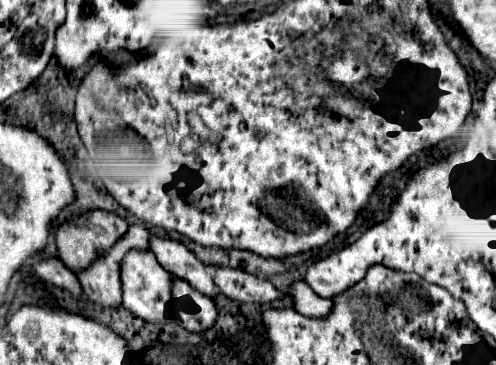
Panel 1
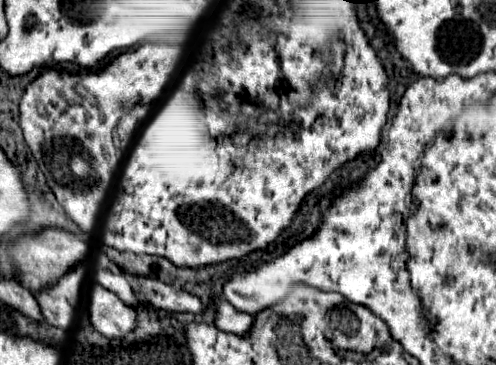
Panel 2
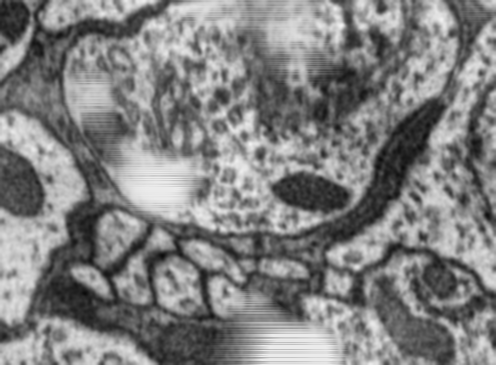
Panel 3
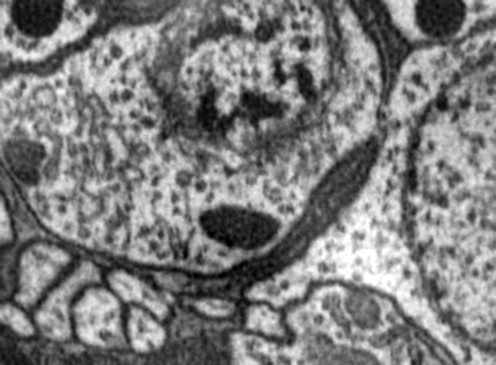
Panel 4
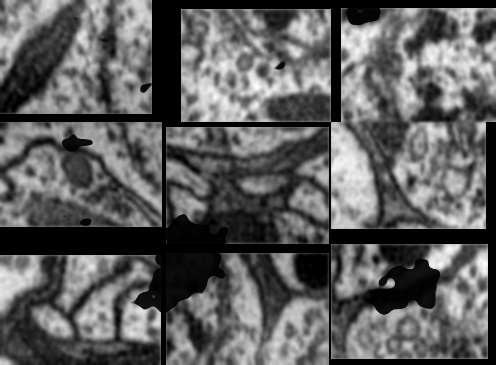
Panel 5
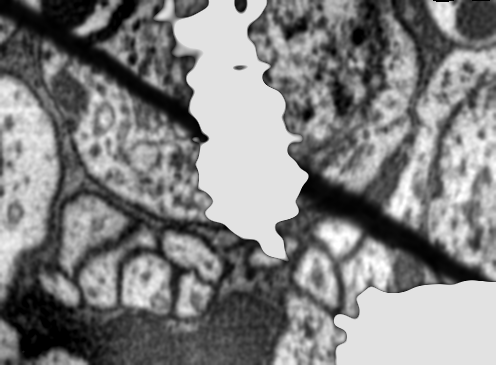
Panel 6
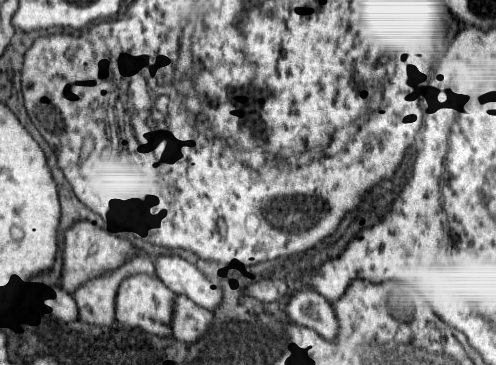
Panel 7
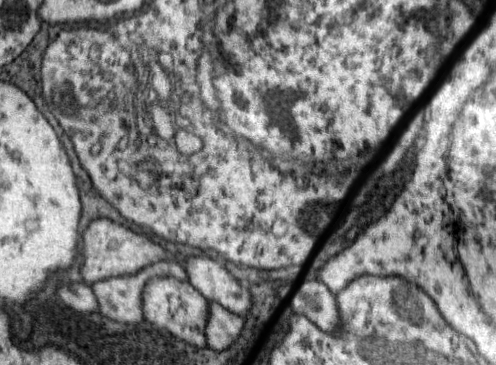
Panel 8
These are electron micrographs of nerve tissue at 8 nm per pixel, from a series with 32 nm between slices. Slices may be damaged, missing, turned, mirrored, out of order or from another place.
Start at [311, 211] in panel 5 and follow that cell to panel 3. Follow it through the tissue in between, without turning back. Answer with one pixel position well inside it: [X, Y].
[342, 285]

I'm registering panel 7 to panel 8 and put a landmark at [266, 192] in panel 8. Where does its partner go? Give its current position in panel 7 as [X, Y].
[238, 192]

